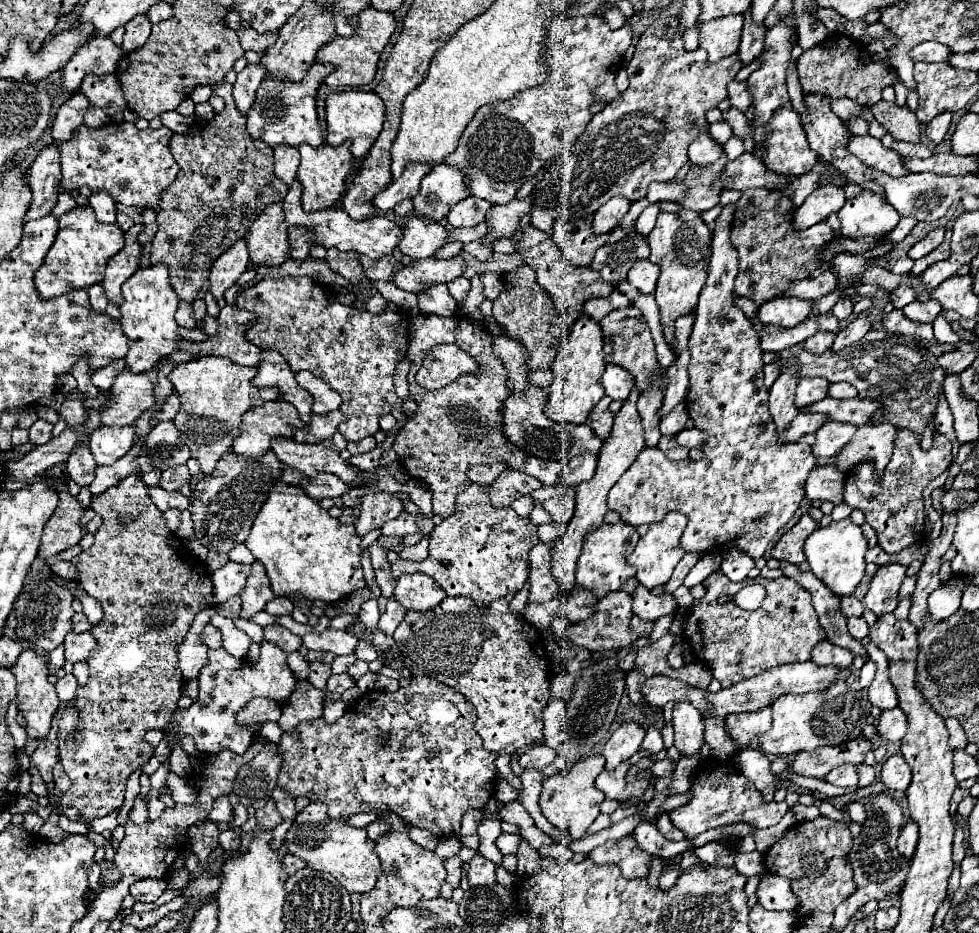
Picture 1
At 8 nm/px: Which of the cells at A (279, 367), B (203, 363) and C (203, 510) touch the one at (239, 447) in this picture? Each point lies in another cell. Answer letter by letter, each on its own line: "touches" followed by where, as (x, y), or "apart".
A: touches (296, 410)
B: touches (244, 413)
C: touches (250, 456)

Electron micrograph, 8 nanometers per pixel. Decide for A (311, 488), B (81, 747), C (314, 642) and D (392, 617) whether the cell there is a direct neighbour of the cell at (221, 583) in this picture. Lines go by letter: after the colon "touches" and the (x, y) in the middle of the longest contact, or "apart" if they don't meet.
A: apart
B: touches (212, 589)
C: apart
D: apart

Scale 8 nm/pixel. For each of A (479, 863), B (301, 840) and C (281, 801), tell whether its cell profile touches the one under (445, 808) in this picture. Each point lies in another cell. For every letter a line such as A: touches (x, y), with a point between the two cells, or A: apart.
A: apart
B: touches (326, 809)
C: touches (286, 791)

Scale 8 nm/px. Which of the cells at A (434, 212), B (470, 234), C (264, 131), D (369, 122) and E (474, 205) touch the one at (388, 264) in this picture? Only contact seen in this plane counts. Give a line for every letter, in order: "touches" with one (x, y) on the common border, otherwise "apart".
A: apart
B: apart
C: apart
D: apart
E: apart

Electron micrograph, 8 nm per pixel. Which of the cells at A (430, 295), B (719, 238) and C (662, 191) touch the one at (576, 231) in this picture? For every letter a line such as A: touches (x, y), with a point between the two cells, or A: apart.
A: apart
B: apart
C: apart

